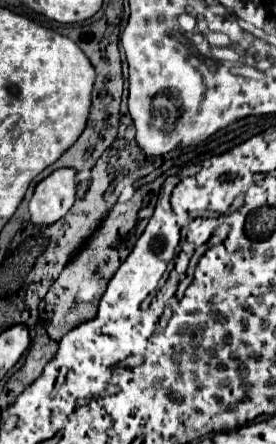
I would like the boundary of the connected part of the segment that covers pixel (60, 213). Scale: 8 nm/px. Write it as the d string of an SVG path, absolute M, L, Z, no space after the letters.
M58 169L36 185L30 199L30 223L38 229L60 221L72 207L76 195L74 169Z

